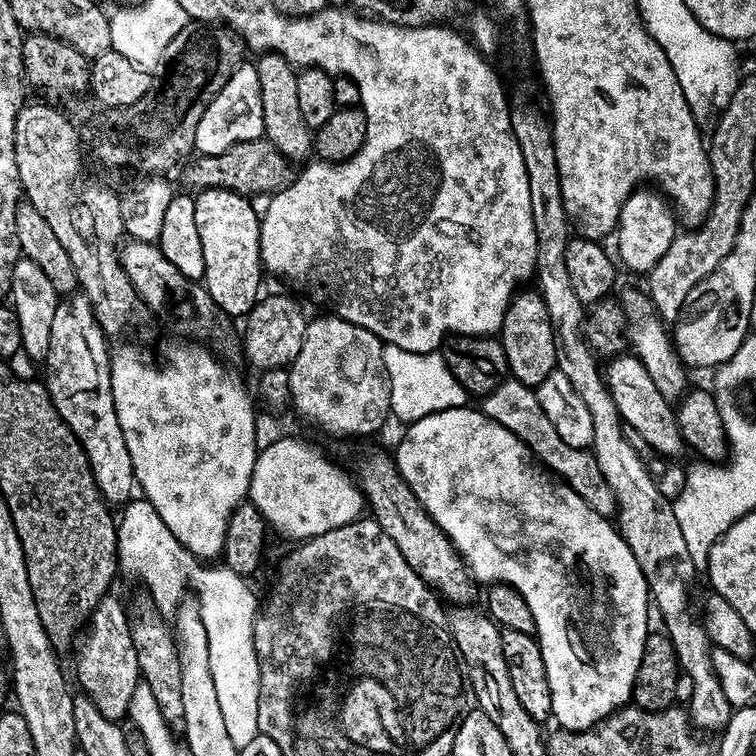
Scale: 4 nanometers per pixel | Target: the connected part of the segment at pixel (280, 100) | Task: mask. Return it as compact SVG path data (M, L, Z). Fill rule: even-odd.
M264 54L255 61L256 73L260 79L262 114L264 115L264 136L284 155L288 161L307 161L314 152L314 132L306 126L302 109L298 106L298 72L283 56Z

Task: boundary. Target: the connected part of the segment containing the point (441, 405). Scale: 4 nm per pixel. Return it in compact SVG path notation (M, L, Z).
M389 344L384 349L384 369L390 386L391 415L403 422L426 418L447 408L462 408L469 403L469 393L454 378L443 355L436 352L414 354Z

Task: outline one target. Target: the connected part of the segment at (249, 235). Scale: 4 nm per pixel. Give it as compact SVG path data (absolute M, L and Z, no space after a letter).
M205 188L195 193L194 199L194 222L198 222L198 238L202 238L204 255L202 283L223 315L225 312L228 316L247 317L261 295L261 217L252 209L253 201L249 197L225 188Z

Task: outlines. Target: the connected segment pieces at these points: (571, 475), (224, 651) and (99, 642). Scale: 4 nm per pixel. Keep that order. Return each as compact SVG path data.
M506 379L490 395L483 397L482 411L494 418L494 422L506 426L506 430L513 432L549 472L565 484L569 484L595 512L611 517L617 511L616 496L604 481L602 470L596 465L595 455L583 448L566 446L566 442L558 438L554 422L546 418L546 410L542 410L533 389L527 388L517 380Z
M133 498L123 505L121 516L118 516L116 525L116 555L118 568L121 573L129 572L141 580L152 601L156 603L156 609L165 614L175 613L181 600L185 598L184 587L188 584L188 574L191 584L196 587L195 593L201 601L201 608L205 618L209 636L209 660L210 670L213 672L214 687L218 694L218 703L222 708L226 730L230 739L238 749L242 750L259 735L258 732L258 698L260 697L260 667L258 666L257 654L253 644L253 622L256 620L258 611L258 596L250 590L245 577L235 574L228 567L220 564L216 566L203 566L194 564L189 572L184 569L180 556L185 555L184 547L170 534L170 526L158 518L158 510L149 500Z
M109 594L98 602L98 606L92 609L91 617L86 625L86 631L79 641L80 653L76 656L76 676L80 679L83 693L94 702L94 706L101 711L106 719L121 721L128 716L130 698L134 698L134 690L142 683L140 667L138 666L138 654L134 650L134 638L130 634L128 618L129 609L120 600L115 600L115 595Z

